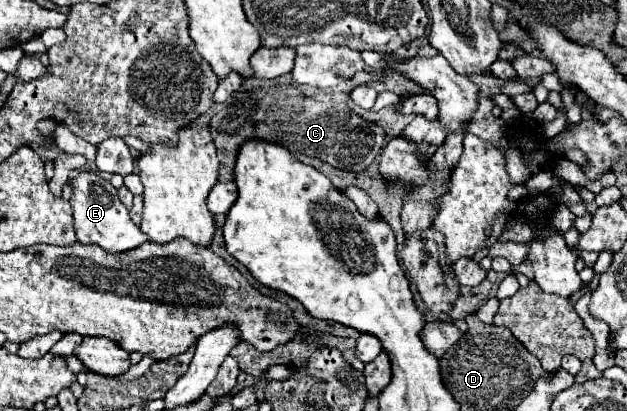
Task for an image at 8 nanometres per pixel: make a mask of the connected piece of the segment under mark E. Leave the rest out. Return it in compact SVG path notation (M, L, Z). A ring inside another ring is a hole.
M82 171L80 177L76 177L70 185L74 191L70 199L74 211L74 227L76 227L76 237L82 245L98 245L106 253L124 253L150 241L150 237L130 221L128 209L118 199L118 191L106 179Z

